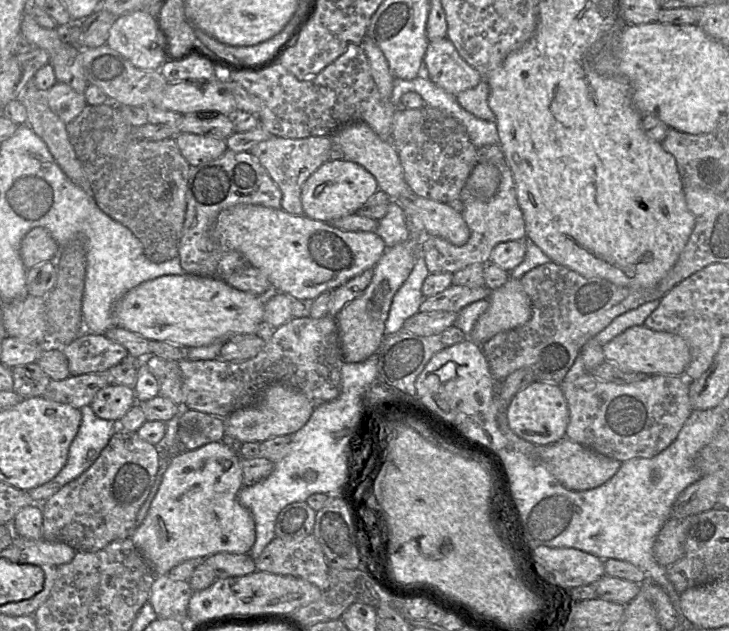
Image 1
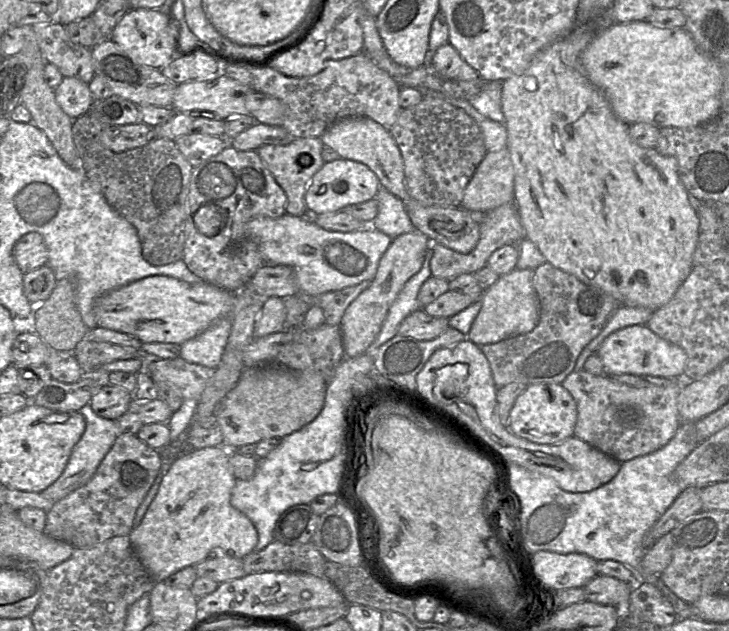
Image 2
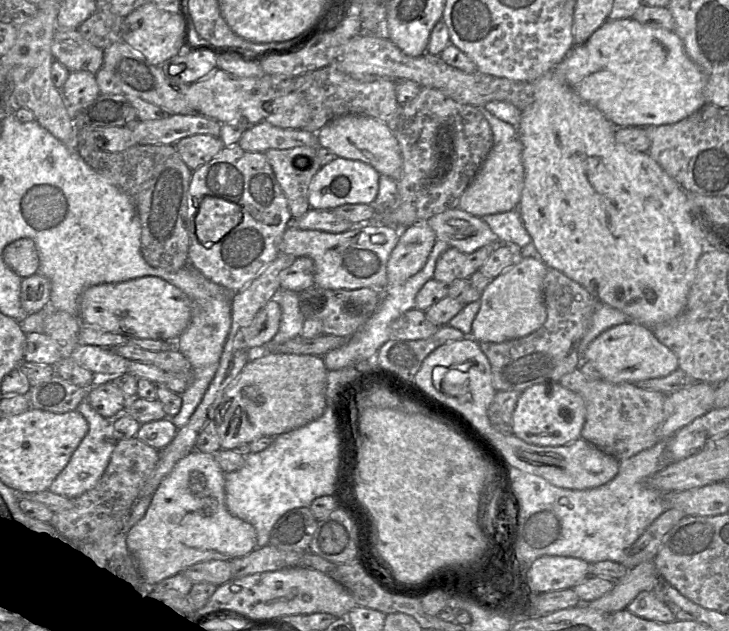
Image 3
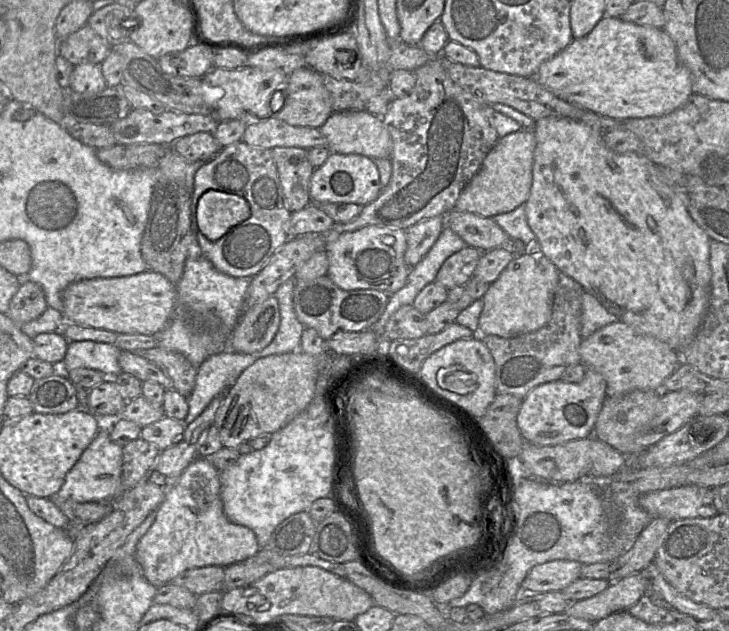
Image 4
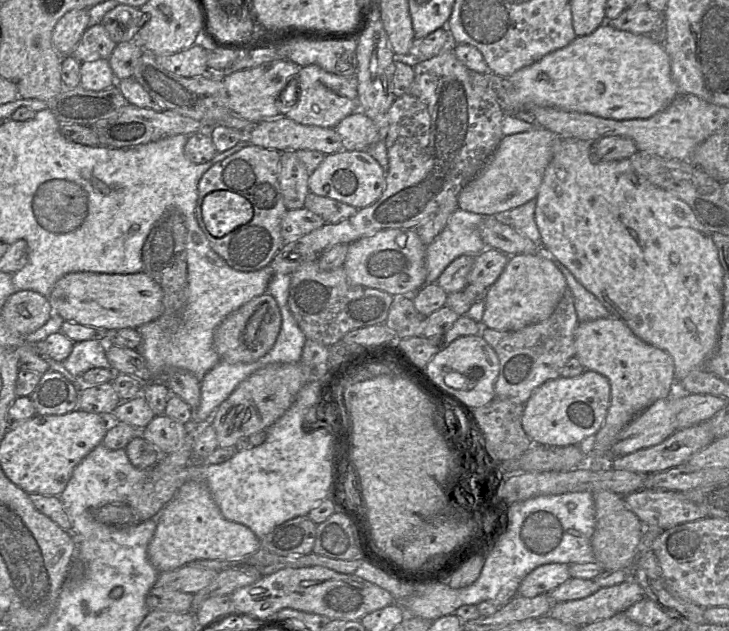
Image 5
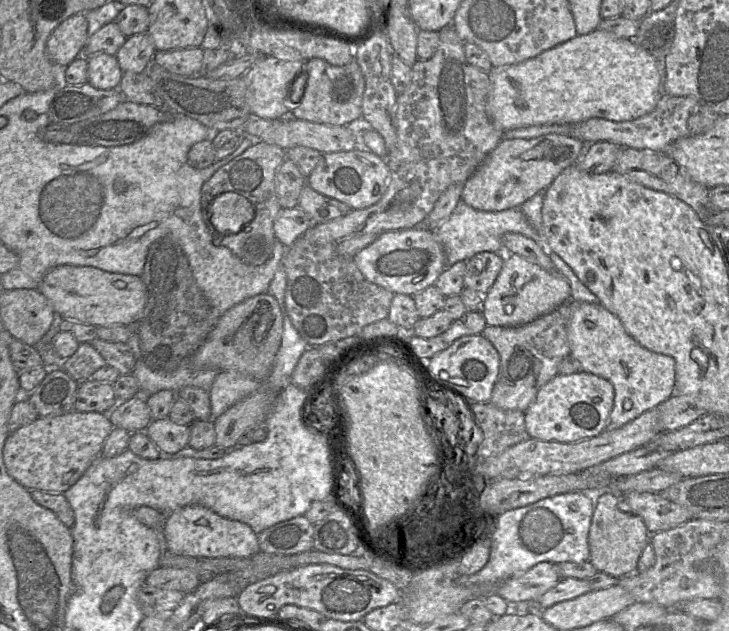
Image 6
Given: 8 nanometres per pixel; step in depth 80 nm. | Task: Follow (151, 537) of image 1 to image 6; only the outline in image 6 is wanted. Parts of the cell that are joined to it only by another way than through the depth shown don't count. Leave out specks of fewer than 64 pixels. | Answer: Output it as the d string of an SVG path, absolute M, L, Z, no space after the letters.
M190 505L166 514L162 527L164 551L177 555L208 558L244 558L260 551L257 534L240 521L218 515L213 510Z

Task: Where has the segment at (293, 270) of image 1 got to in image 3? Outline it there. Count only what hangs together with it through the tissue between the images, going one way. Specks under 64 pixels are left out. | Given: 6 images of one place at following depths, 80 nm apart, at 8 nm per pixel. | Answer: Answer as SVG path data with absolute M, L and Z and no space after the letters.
M371 222L355 225L343 233L319 230L302 230L290 225L284 232L279 253L308 257L314 263L314 285L329 290L356 290L369 287L383 289L387 286L386 267L396 246L400 228L382 226Z

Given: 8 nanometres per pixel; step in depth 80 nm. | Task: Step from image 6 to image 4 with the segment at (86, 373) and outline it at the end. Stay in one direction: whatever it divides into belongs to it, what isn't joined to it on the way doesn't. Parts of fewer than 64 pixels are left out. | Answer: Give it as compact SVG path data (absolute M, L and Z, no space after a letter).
M69 341L61 367L67 372L76 368L90 368L103 373L106 378L119 375L121 350L114 344L85 341Z

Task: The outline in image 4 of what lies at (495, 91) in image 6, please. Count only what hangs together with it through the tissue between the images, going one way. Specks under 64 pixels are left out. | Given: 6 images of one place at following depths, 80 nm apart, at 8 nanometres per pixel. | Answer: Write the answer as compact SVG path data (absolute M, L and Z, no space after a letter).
M606 15L597 23L589 34L583 38L573 39L564 50L542 63L534 79L560 99L601 116L613 118L614 120L663 116L682 106L693 94L690 73L687 68L680 63L674 42L662 28L637 25L626 22L620 17L609 17Z

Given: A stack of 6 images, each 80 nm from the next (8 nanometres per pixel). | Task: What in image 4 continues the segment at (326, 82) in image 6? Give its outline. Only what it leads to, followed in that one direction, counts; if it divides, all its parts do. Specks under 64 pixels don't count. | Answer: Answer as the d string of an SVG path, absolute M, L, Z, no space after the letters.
M309 67L290 74L285 87L280 89L284 94L284 106L273 117L292 126L319 129L334 113L324 76L329 75L322 75Z

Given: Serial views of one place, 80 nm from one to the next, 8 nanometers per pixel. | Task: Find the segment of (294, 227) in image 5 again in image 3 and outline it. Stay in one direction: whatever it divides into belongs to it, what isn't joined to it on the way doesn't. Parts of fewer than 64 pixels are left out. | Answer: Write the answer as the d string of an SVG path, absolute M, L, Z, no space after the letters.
M312 208L302 217L292 219L291 225L302 230L319 230L332 234L343 233L356 227L349 221L336 215L332 210Z

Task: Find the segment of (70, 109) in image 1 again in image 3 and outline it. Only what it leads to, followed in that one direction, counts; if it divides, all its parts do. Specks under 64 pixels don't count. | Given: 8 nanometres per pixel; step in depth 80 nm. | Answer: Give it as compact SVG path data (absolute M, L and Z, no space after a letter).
M88 71L70 72L61 88L67 106L86 104L100 93L95 74Z

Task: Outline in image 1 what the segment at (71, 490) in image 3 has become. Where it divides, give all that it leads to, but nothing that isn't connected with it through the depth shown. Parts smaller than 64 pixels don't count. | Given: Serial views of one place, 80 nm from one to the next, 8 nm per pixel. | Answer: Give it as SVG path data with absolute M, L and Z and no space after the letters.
M91 405L81 407L80 411L82 415L81 424L69 447L68 459L65 466L49 482L27 491L35 504L42 504L57 493L67 483L75 480L83 472L85 472L99 457L101 451L106 447L110 438L118 429L117 422L99 418L91 409Z

